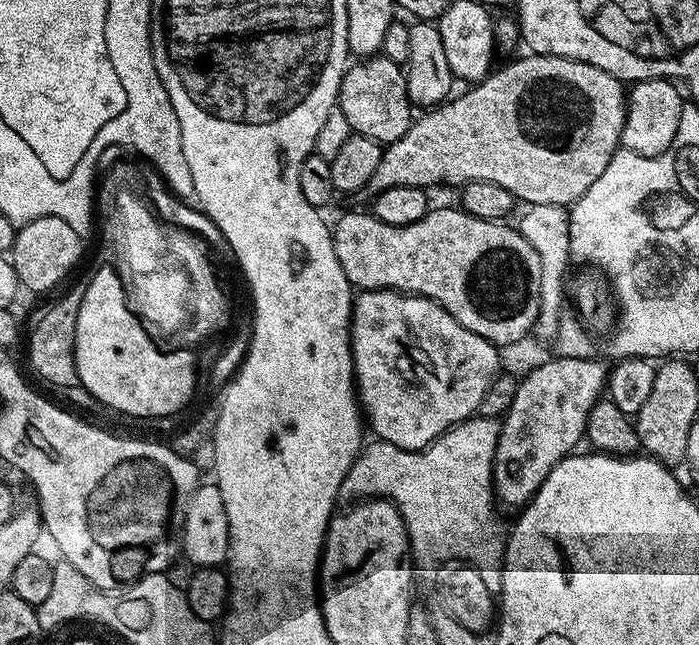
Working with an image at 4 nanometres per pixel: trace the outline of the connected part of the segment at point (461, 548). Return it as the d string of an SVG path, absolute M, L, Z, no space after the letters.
M477 415L456 424L448 432L443 432L433 444L419 450L399 448L385 440L373 439L361 447L359 456L342 482L340 496L348 502L359 502L365 498L391 500L402 514L408 531L410 555L417 565L444 566L449 562L467 562L473 568L483 570L488 584L499 585L506 547L505 533L500 533L500 524L496 521L498 504L492 497L492 463L499 433L500 425L495 419Z

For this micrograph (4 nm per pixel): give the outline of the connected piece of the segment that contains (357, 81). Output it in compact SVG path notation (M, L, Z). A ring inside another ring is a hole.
M382 54L353 63L340 83L338 111L346 114L346 122L355 135L376 140L382 146L398 142L398 138L410 130L414 119L414 105L408 97L405 69Z

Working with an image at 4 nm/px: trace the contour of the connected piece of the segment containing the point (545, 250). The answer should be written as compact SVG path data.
M531 204L524 211L525 214L518 222L520 233L530 242L530 246L539 256L542 264L542 298L540 299L539 316L534 329L535 336L553 341L560 332L560 320L564 315L564 278L568 264L571 263L570 224L571 213L558 204Z

